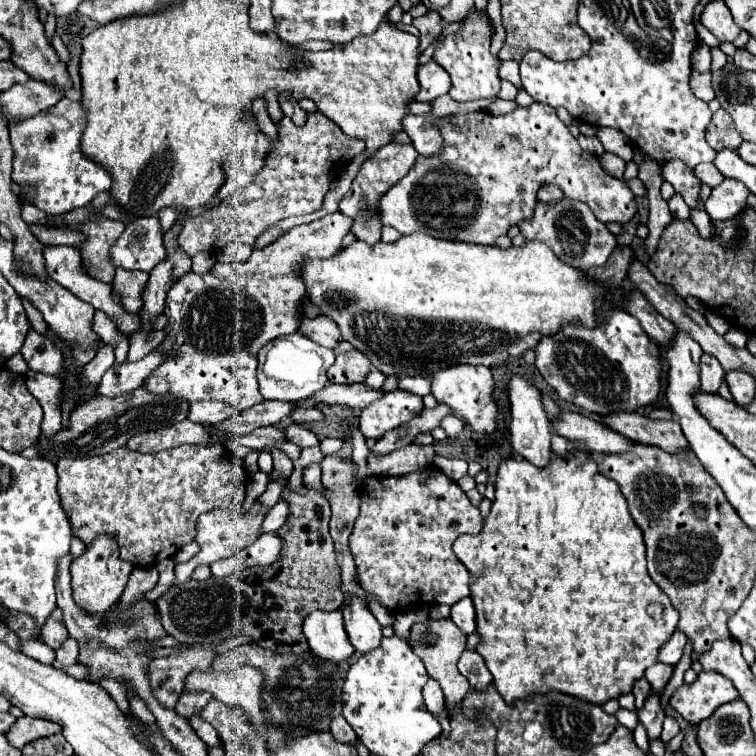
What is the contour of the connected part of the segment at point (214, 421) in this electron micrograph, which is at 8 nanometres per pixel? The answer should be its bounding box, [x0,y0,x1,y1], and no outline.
[187,401,237,425]

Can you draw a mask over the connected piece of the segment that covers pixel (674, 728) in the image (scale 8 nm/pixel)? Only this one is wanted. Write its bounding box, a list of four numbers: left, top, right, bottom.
[661,715,679,743]

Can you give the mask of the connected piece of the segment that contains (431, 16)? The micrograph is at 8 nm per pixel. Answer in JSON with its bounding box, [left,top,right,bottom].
[413,11,443,51]

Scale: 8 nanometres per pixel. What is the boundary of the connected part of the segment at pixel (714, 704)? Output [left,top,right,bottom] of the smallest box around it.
[671,671,739,723]

